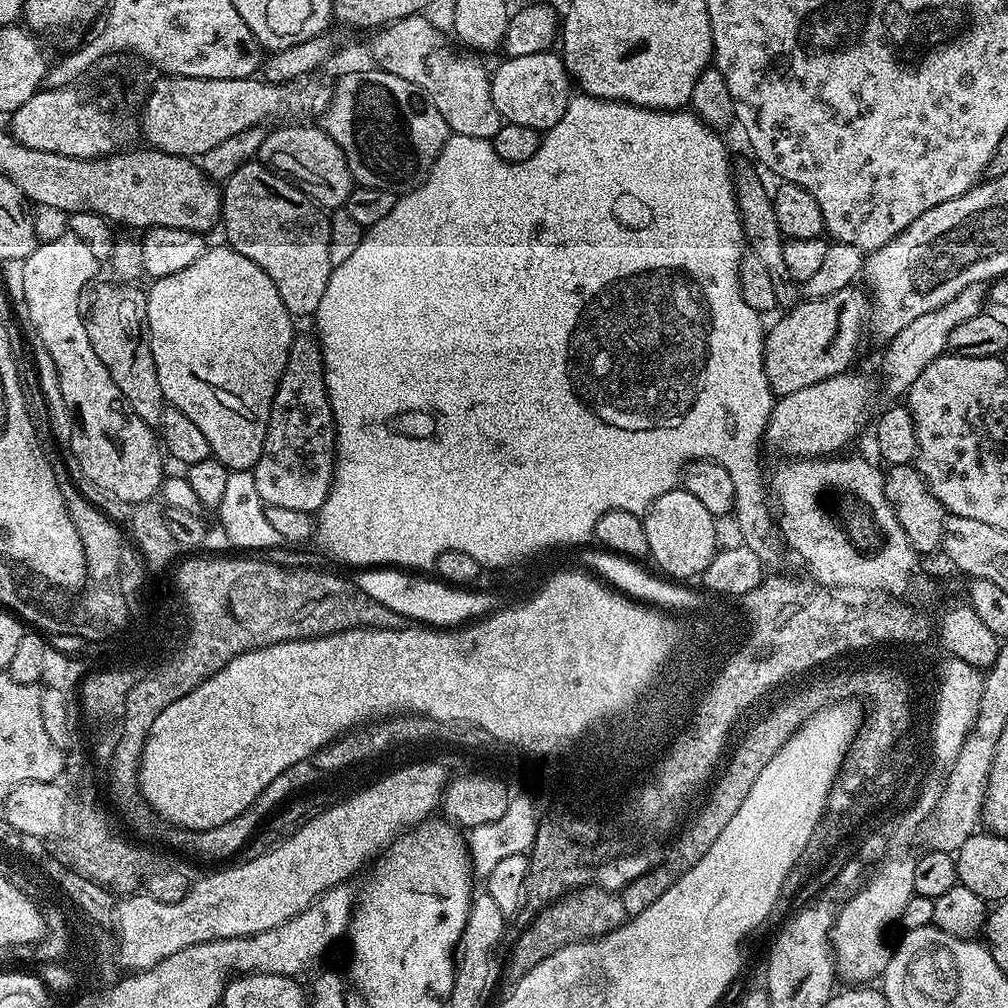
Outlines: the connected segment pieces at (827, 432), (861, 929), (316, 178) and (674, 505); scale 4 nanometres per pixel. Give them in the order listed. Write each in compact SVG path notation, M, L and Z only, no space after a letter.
M855 371L839 372L837 376L814 382L806 390L794 390L794 394L779 397L772 405L772 416L766 429L766 444L777 448L788 458L828 458L839 453L864 428L868 411L872 408L872 384L864 376L855 376Z
M889 851L875 865L872 877L861 886L860 890L844 904L844 909L835 913L832 922L830 947L832 959L836 965L836 975L841 981L849 980L852 986L864 986L875 978L883 977L884 968L888 965L890 944L884 941L884 935L891 924L900 919L906 902L914 895L913 853Z
M296 122L291 126L276 126L264 137L259 163L277 172L285 180L291 180L301 188L321 209L340 210L352 193L354 181L350 174L350 166L334 138L326 134L323 127L307 128L304 122Z
M682 486L671 488L666 494L662 494L648 507L648 511L643 513L644 529L646 530L646 542L648 543L648 556L657 564L656 567L665 577L672 580L687 580L692 576L699 577L705 570L706 566L710 566L710 562L716 557L718 551L718 543L716 544L716 524L718 524L717 517L710 514L710 510L706 510L706 506L702 506L702 502L698 502L698 498L694 498L694 494L690 494Z

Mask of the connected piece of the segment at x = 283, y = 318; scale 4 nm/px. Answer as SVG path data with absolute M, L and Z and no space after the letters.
M227 246L209 247L202 254L202 258L198 258L198 262L193 262L191 266L186 266L186 270L178 270L178 274L170 274L161 280L152 280L150 286L152 289L147 289L146 292L150 350L154 358L154 366L158 370L158 386L162 386L165 401L171 407L182 410L182 414L186 414L186 418L190 418L190 422L194 422L194 426L198 426L198 430L202 430L206 442L210 442L210 450L215 460L225 464L233 473L244 471L247 473L255 468L258 458L262 454L274 394L278 390L278 382L286 370L290 346L294 339L294 331L292 332L294 317L286 310L286 306L282 302L282 294L278 294L278 286L274 286L270 274L266 274L266 270L262 270L262 266L258 266L258 262L250 262L250 258L246 258L244 254L238 254L238 250Z

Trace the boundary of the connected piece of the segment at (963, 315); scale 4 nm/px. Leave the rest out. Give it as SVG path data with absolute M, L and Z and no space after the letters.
M971 284L962 290L962 294L955 296L946 306L934 310L930 314L922 314L910 322L902 330L898 330L896 336L887 341L888 349L884 352L884 361L881 362L880 368L884 371L884 388L892 396L903 397L908 391L908 387L934 362L934 358L945 355L948 348L948 335L954 326L960 326L966 318L974 318L981 315L985 300L986 288L984 284Z

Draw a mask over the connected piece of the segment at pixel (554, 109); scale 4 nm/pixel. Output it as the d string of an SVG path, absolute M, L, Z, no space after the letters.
M549 50L538 54L510 56L501 59L502 62L496 69L494 67L491 69L490 94L501 121L518 126L530 126L535 132L543 134L560 121L562 114L566 114L568 101L574 95L574 84L568 75L563 59L557 53L555 56L554 53L555 51Z

